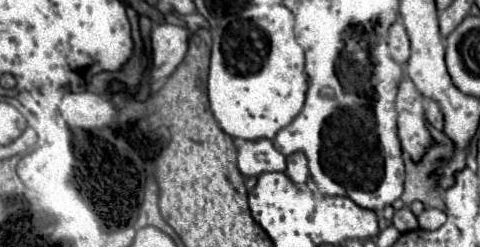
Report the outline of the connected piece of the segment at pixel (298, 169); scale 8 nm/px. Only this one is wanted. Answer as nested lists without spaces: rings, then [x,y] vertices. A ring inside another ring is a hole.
[[[292,154],[288,158],[288,166],[284,170],[284,174],[296,184],[298,190],[309,190],[306,187],[308,180],[308,162],[304,158],[304,154]]]

